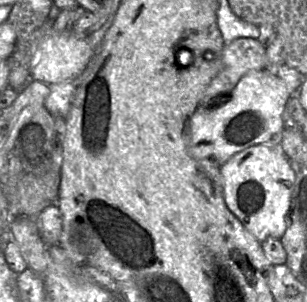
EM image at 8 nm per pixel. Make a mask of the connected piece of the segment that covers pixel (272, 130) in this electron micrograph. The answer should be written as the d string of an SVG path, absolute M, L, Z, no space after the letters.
M251 70L247 72L237 83L237 85L232 89L230 94L221 95L222 98L219 100L217 106L212 106L208 104L208 102L204 102L203 105L199 105L197 109L194 111L193 115L190 118L190 126L189 126L189 153L196 159L211 159L216 161L218 164L222 165L229 158L235 155L242 150L251 147L253 145L264 144L270 147L277 147L280 149L280 143L282 141L283 130L284 130L284 120L283 120L283 112L285 105L289 99L290 92L286 85L286 83L277 76L274 76L267 71L264 70Z

